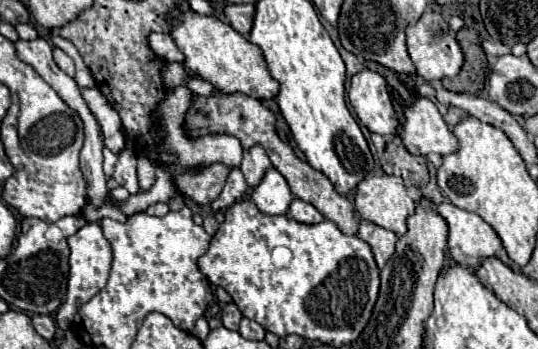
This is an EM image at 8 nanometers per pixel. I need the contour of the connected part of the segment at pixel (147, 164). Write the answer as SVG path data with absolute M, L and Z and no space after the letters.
M141 157L137 161L137 177L139 177L139 187L147 191L155 183L155 165L149 159Z

